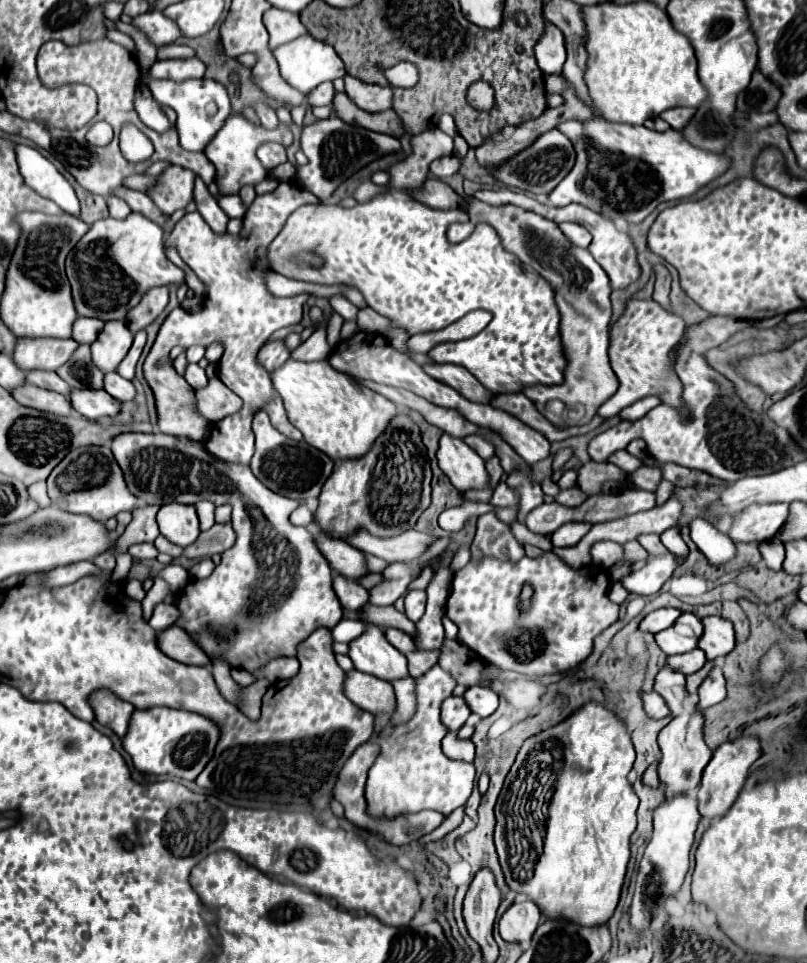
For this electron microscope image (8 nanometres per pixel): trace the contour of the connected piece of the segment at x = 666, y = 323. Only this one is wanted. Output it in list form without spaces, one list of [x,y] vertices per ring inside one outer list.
[[[642,299],[628,301],[624,317],[610,329],[610,363],[620,381],[620,387],[602,405],[602,409],[598,409],[600,417],[618,415],[624,407],[648,395],[660,395],[662,403],[684,409],[680,401],[682,385],[668,363],[668,351],[682,341],[684,329],[686,329],[684,321],[678,315],[672,315],[670,311],[660,307],[656,301],[642,301]]]

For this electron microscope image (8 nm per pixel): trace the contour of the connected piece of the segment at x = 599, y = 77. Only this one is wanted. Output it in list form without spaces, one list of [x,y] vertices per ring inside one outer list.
[[[636,1],[628,5],[616,3],[600,3],[584,9],[586,25],[588,25],[588,73],[586,85],[602,111],[604,119],[614,123],[628,125],[644,125],[646,119],[652,119],[674,107],[700,107],[708,99],[708,91],[698,77],[698,63],[692,43],[686,35],[678,33],[668,13],[650,1]]]

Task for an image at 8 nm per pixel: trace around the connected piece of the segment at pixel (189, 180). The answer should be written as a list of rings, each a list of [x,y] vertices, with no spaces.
[[[170,165],[160,177],[156,187],[148,191],[152,201],[162,209],[162,213],[172,215],[178,209],[184,209],[192,201],[194,173],[184,167]]]

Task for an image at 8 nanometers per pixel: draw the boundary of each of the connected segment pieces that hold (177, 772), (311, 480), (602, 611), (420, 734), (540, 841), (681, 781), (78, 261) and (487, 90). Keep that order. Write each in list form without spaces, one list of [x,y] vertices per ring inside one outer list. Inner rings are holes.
[[[156,707],[132,713],[124,741],[124,751],[132,757],[132,763],[142,773],[170,775],[178,779],[194,781],[206,763],[212,759],[220,739],[220,727],[204,715],[176,711],[168,707]]]
[[[266,411],[256,413],[252,429],[256,435],[256,453],[254,453],[252,463],[250,463],[252,473],[256,473],[256,477],[268,489],[272,489],[284,497],[298,499],[298,501],[318,497],[322,485],[326,483],[326,479],[332,473],[334,461],[326,453],[320,453],[318,449],[308,445],[306,441],[294,441],[294,439],[288,439],[286,435],[278,433],[278,429],[272,427]]]
[[[546,551],[536,559],[522,557],[520,561],[502,561],[496,557],[482,557],[480,561],[470,559],[466,567],[454,573],[446,615],[460,629],[458,639],[486,661],[502,669],[512,669],[526,675],[562,673],[582,663],[592,653],[594,637],[618,619],[620,607],[608,599],[606,595],[608,587],[610,587],[608,569],[596,565],[584,565],[584,571],[572,569],[552,551]],[[526,583],[532,585],[534,595],[530,607],[522,609],[520,591]]]
[[[434,665],[428,673],[416,679],[416,713],[410,721],[394,725],[392,715],[396,713],[396,709],[388,713],[376,713],[370,743],[378,745],[380,753],[370,767],[366,781],[368,813],[372,813],[374,817],[394,817],[400,813],[416,813],[422,809],[450,815],[450,811],[462,807],[468,801],[476,779],[474,763],[450,759],[442,751],[442,739],[448,729],[440,721],[440,703],[452,695],[456,685],[458,683],[450,671]]]
[[[588,701],[544,733],[548,733],[548,737],[560,737],[560,745],[564,745],[568,753],[576,753],[578,769],[564,769],[564,773],[552,777],[552,785],[544,785],[544,777],[540,777],[540,773],[524,773],[524,769],[520,769],[520,757],[516,757],[496,803],[494,841],[500,865],[506,883],[536,901],[548,917],[568,917],[570,921],[580,921],[580,925],[600,925],[612,917],[620,901],[630,861],[630,835],[638,823],[638,795],[628,781],[634,763],[634,745],[626,721],[598,701]]]
[[[662,667],[660,673],[656,675],[654,689],[664,697],[664,701],[672,711],[672,721],[658,735],[658,745],[662,751],[658,777],[660,777],[660,783],[666,787],[666,795],[684,793],[684,789],[694,789],[700,785],[702,771],[712,759],[712,751],[704,743],[704,715],[698,713],[698,707],[686,689],[684,673],[674,671],[670,667]]]
[[[130,213],[126,219],[106,217],[96,221],[88,233],[76,243],[66,259],[66,275],[72,285],[74,305],[80,317],[96,317],[102,321],[120,319],[124,321],[128,311],[140,303],[140,299],[154,287],[164,287],[172,283],[184,283],[186,273],[176,267],[164,255],[164,229],[154,221],[146,219],[142,213]]]
[[[476,83],[468,91],[468,101],[476,105],[476,109],[490,109],[492,107],[492,87],[488,83]]]

